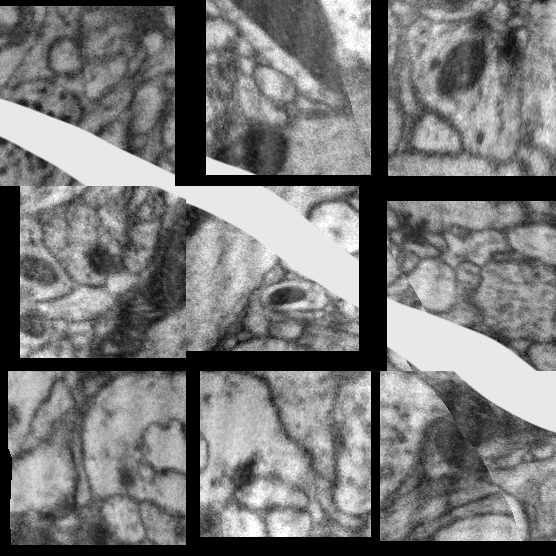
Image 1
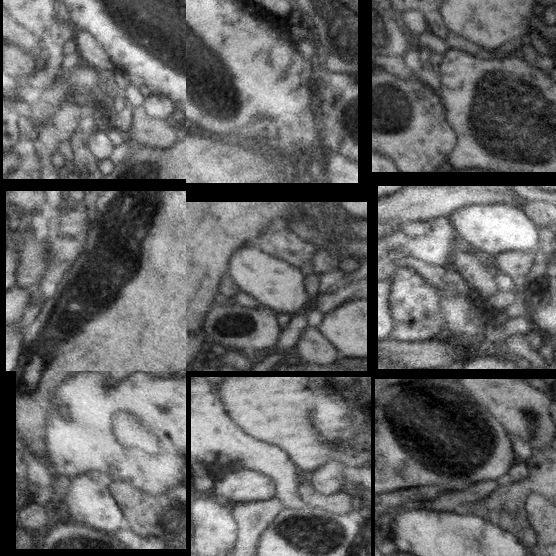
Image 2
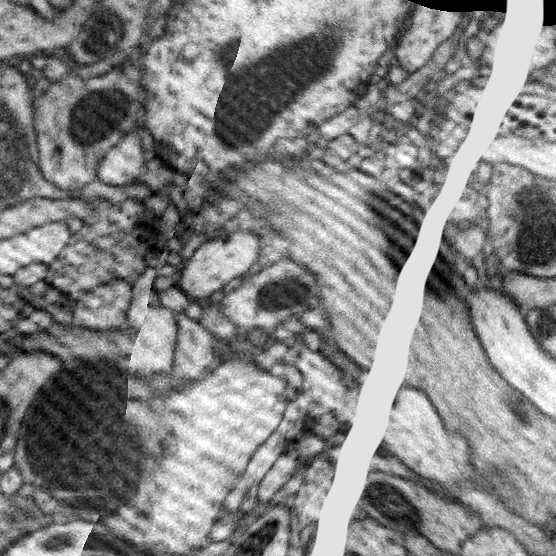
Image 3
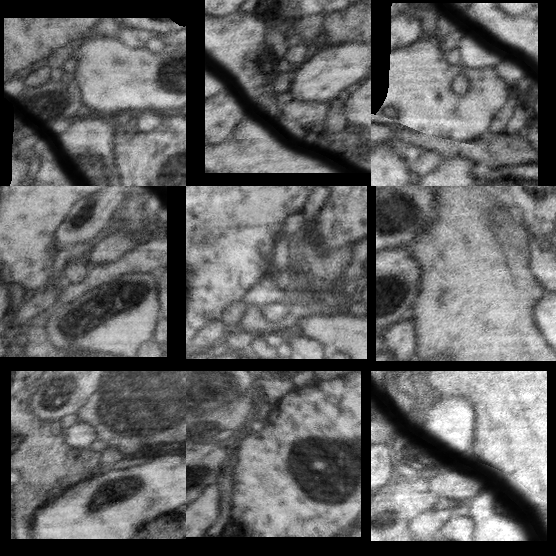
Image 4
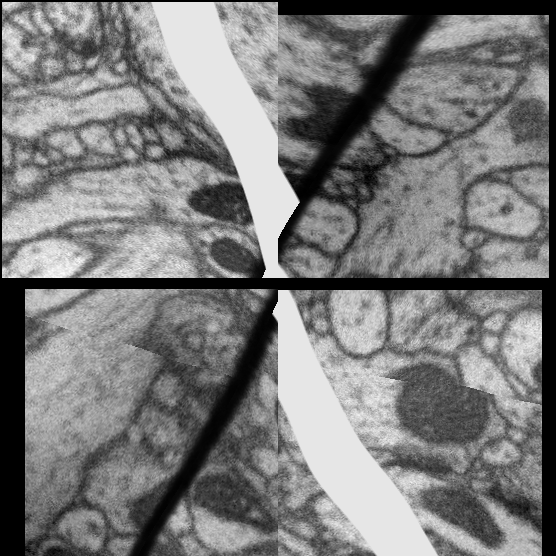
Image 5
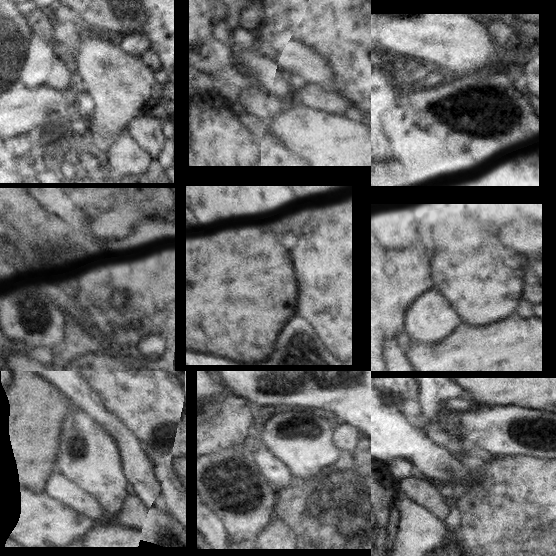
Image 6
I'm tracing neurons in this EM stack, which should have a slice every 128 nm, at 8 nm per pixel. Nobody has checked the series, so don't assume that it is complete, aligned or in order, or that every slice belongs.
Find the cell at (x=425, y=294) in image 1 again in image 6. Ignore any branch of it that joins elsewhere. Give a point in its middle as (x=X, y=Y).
(x=429, y=318)

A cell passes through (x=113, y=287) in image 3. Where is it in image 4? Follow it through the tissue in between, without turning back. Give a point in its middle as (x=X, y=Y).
(x=214, y=120)

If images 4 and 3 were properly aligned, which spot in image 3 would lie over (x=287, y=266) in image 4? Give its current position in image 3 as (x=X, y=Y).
(x=369, y=98)

